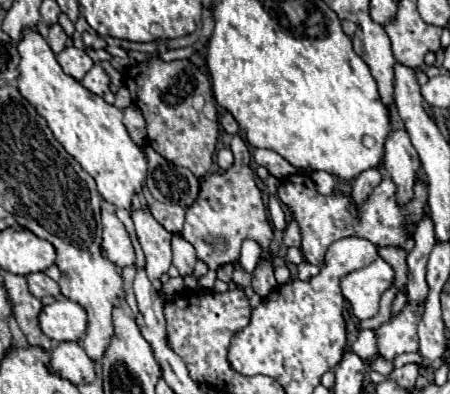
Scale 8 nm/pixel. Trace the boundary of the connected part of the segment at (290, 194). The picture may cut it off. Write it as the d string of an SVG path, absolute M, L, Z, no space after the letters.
M294 173L294 175L284 177L278 185L278 197L292 211L294 221L298 221L298 225L302 229L302 247L300 249L302 249L304 259L312 265L320 265L324 261L326 249L336 239L350 237L350 235L364 237L378 247L404 247L406 239L410 237L406 227L408 225L416 227L418 221L424 217L424 211L428 205L424 181L414 183L414 197L402 205L396 199L396 185L386 173L382 177L382 183L370 195L370 199L360 207L356 207L352 203L352 199L342 193L334 193L330 197L320 195L314 181L310 179L310 175L304 175L304 173Z

